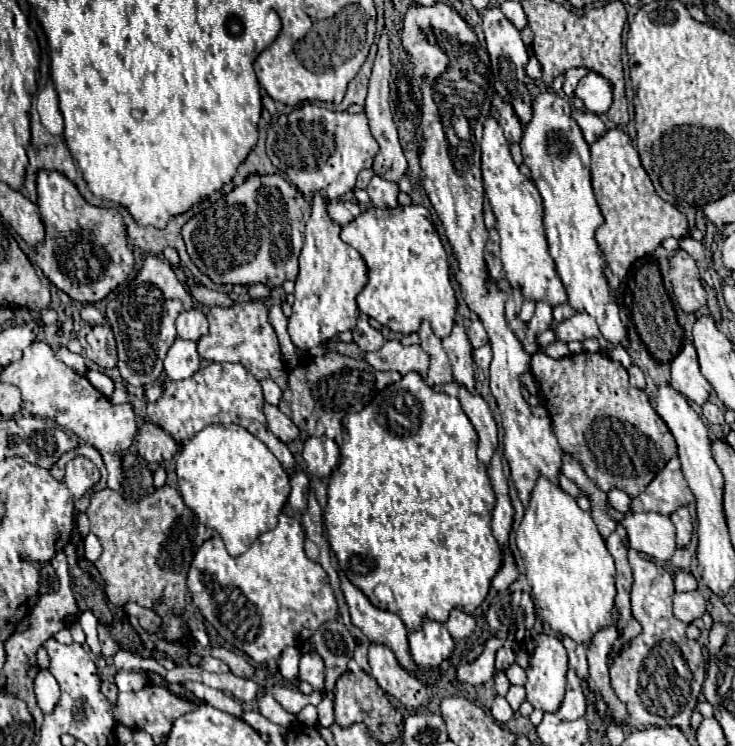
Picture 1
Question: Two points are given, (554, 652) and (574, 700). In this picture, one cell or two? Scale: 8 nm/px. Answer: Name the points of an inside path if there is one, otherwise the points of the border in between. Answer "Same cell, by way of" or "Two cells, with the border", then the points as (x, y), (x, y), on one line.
Two cells, with the border (556, 713), (558, 712), (560, 706), (562, 705), (562, 702), (564, 701), (567, 686), (567, 671), (569, 670), (569, 668)

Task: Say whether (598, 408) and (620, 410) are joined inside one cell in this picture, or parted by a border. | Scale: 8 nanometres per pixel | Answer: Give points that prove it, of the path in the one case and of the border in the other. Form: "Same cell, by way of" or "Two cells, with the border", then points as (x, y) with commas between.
Same cell, by way of (609, 410)

